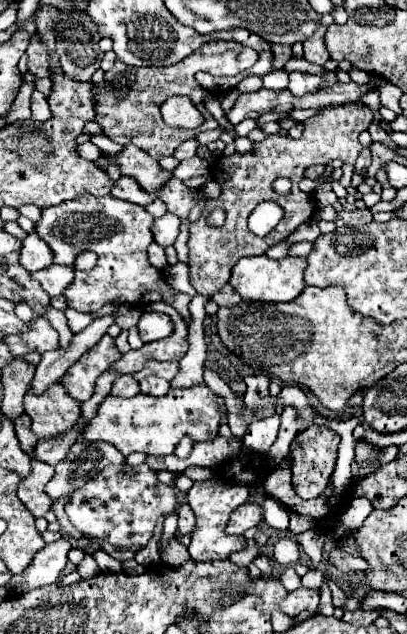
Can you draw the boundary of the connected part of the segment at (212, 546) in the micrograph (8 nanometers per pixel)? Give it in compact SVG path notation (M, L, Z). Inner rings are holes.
M213 477L209 481L195 483L191 487L191 491L187 493L187 499L189 499L191 509L195 511L195 517L197 517L197 525L195 525L195 531L191 533L191 545L189 545L189 553L195 561L229 559L231 553L243 549L245 539L225 533L225 527L227 527L231 513L241 503L245 503L249 499L249 487L247 485L239 485L239 483L233 483L233 481Z

